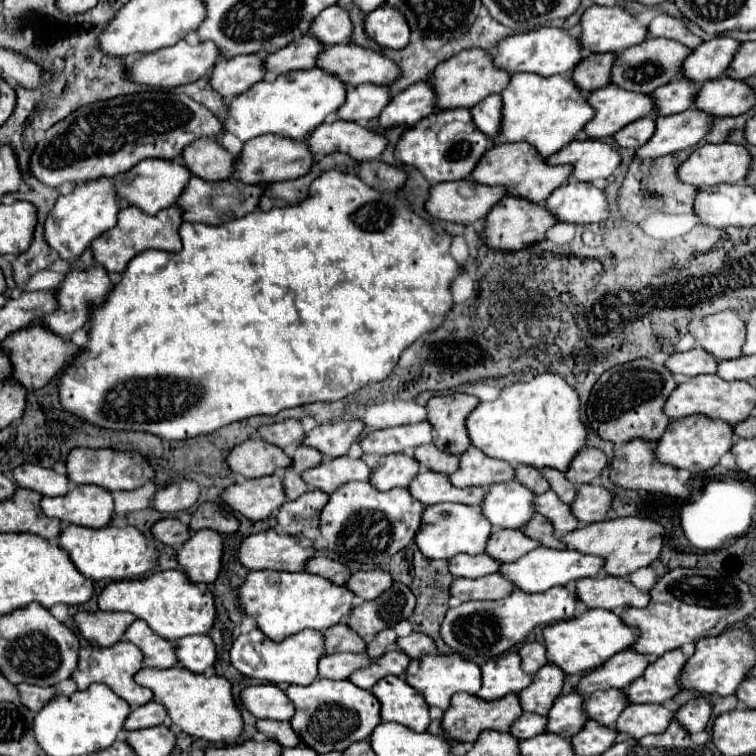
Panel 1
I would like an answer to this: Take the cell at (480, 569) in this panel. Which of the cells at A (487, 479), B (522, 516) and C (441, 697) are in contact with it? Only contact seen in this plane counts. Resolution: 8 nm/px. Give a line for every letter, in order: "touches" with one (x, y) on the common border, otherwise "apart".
A: apart
B: apart
C: apart

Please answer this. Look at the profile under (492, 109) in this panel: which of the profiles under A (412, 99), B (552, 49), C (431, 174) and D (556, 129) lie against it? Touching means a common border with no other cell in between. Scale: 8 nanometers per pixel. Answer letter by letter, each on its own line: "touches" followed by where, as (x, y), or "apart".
A: apart
B: apart
C: touches (476, 126)
D: touches (501, 116)

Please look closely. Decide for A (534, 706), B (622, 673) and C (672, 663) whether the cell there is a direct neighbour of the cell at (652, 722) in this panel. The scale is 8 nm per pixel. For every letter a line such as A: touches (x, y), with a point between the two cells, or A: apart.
A: apart
B: apart
C: touches (650, 702)

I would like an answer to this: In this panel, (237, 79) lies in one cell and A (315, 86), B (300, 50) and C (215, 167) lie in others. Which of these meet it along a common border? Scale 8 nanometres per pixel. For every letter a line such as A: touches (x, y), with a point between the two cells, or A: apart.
A: touches (251, 86)
B: touches (264, 67)
C: apart

